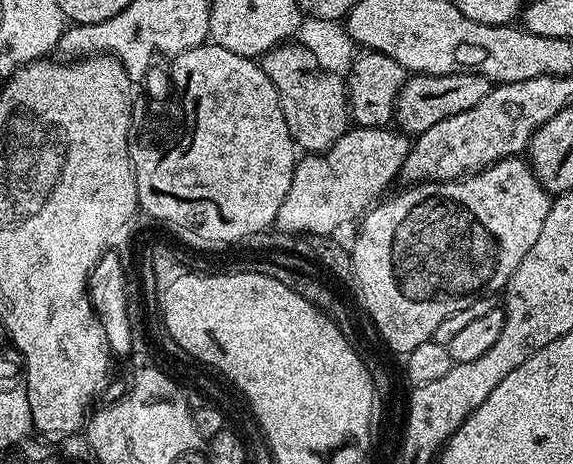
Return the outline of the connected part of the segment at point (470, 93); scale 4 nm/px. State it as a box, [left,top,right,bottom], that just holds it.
[395,74,491,136]

